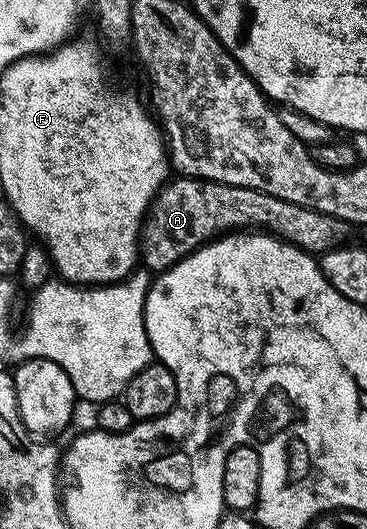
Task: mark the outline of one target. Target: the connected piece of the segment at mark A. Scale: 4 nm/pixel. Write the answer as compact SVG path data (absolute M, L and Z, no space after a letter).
M174 177L159 191L142 225L140 263L151 273L161 273L210 240L247 229L261 229L311 253L325 253L347 242L348 225L342 219L304 205L292 205L292 201L284 201L256 189Z

